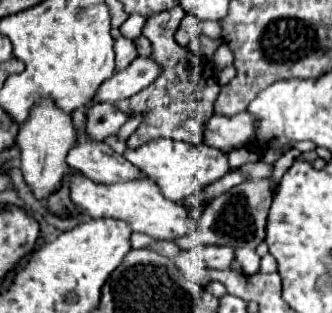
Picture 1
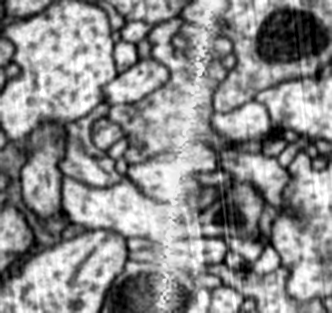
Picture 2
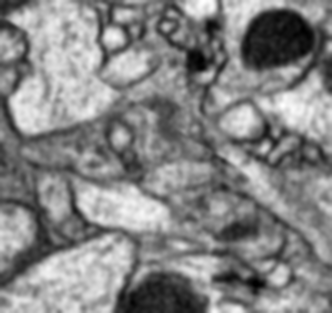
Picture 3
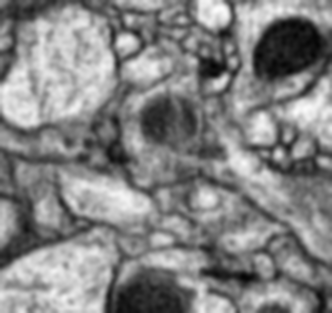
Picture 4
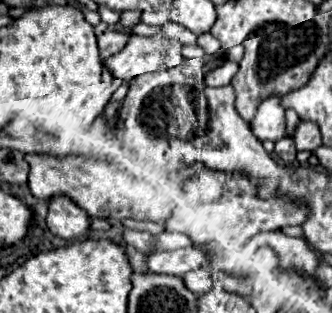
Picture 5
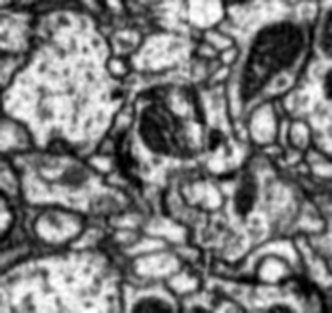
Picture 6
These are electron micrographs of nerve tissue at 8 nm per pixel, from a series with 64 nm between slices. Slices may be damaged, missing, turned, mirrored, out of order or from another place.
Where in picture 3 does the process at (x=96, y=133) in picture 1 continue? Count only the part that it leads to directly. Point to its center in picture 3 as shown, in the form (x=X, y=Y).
(x=121, y=140)

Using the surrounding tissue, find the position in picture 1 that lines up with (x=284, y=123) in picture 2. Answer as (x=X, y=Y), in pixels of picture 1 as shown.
(x=283, y=130)

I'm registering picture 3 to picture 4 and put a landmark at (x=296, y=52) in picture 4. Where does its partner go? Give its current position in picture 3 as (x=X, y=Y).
(x=284, y=45)

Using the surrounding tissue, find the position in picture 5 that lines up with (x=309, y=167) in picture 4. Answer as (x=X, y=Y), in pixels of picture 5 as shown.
(x=312, y=159)

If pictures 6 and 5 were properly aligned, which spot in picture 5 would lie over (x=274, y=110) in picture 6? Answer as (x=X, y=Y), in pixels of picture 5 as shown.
(x=285, y=106)

